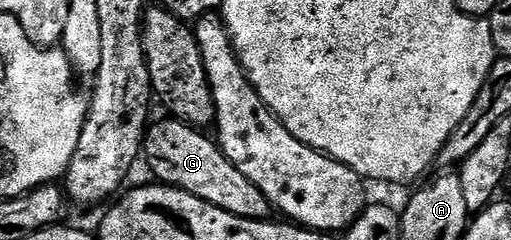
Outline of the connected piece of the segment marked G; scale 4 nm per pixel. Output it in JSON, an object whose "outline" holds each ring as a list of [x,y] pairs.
{"outline":[[[177,120],[158,122],[149,127],[143,139],[143,155],[157,181],[180,187],[232,215],[245,219],[265,219],[272,207],[263,193],[222,154],[213,139],[206,139],[201,129]]]}

